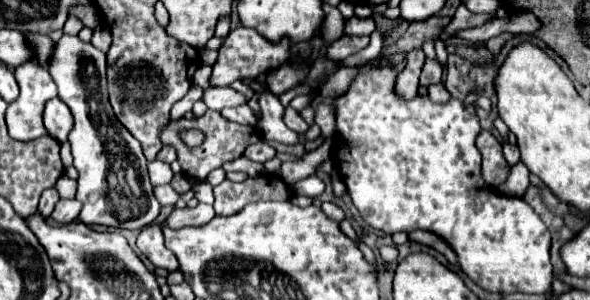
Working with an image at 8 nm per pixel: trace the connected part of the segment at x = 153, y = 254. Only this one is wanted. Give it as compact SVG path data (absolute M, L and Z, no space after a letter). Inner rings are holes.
M150 224L146 226L136 242L138 250L142 254L146 254L146 258L158 266L158 268L166 268L166 270L176 270L178 268L178 260L176 256L164 246L164 234L162 234L162 226L160 224Z

